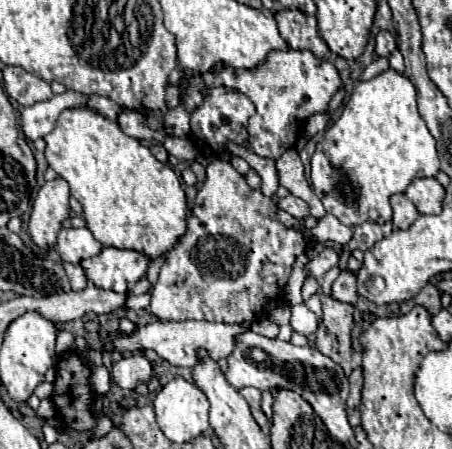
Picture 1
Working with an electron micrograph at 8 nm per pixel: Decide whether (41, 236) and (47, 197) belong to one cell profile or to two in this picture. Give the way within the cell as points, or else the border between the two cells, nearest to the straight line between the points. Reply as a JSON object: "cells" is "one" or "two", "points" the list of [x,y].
{"cells":"one","points":[[37,217]]}

